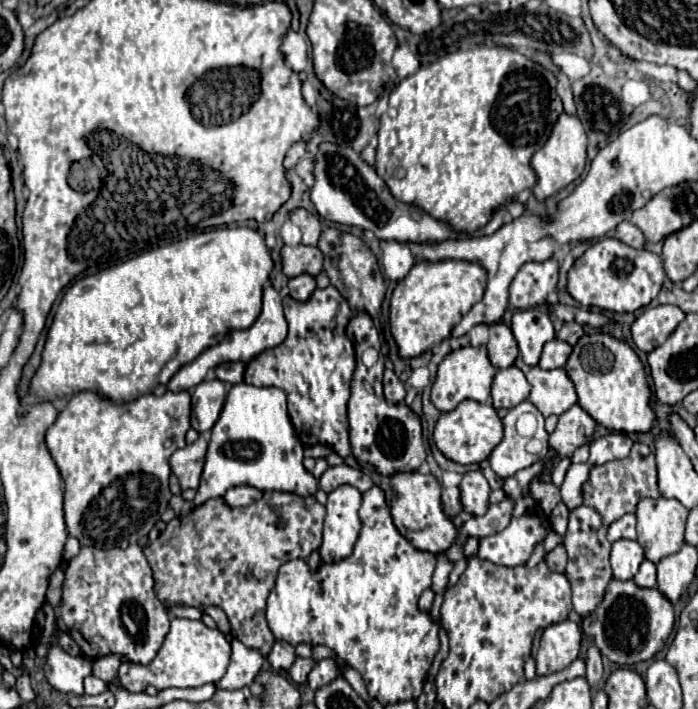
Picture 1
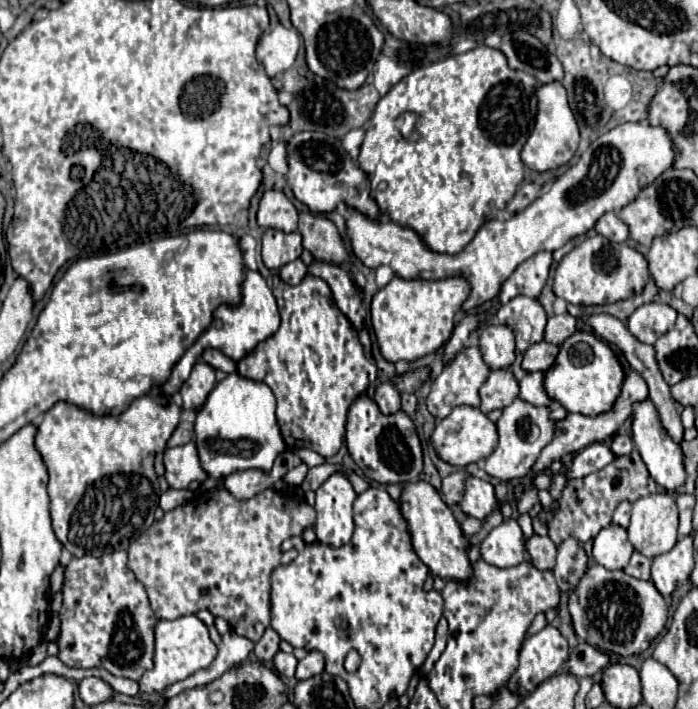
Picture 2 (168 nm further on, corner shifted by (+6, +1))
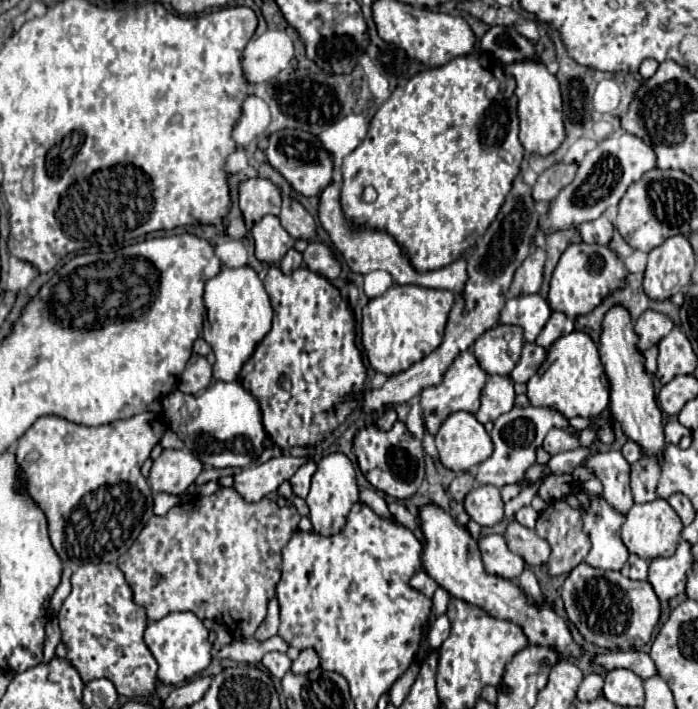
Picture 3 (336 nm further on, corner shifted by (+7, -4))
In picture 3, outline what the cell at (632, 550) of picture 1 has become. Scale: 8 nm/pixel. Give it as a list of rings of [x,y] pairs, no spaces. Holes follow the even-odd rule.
[[[573,485],[571,493],[563,497],[563,501],[575,509],[581,511],[581,521],[583,521],[583,529],[585,533],[589,535],[589,541],[591,541],[591,551],[587,553],[585,561],[593,567],[599,567],[599,569],[607,569],[607,571],[621,571],[621,567],[625,565],[627,561],[627,547],[623,545],[621,541],[621,535],[619,535],[619,529],[625,521],[625,515],[617,513],[613,507],[609,507],[609,503],[601,497],[601,495],[591,495],[587,493],[585,489],[581,489],[579,485]]]

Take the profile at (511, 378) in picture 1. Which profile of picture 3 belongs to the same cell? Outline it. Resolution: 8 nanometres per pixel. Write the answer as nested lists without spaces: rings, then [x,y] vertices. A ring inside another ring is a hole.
[[[491,375],[481,391],[481,407],[475,413],[477,421],[495,421],[499,415],[511,411],[515,402],[514,383],[510,377]]]

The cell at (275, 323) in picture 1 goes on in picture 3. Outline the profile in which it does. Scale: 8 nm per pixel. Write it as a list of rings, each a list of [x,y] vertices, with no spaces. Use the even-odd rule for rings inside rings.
[[[243,265],[241,269],[223,267],[213,279],[205,283],[203,303],[207,309],[203,321],[203,337],[213,347],[217,359],[213,365],[213,379],[235,381],[241,365],[251,357],[255,345],[271,329],[273,309],[269,303],[269,295],[265,293],[259,275],[249,265]]]

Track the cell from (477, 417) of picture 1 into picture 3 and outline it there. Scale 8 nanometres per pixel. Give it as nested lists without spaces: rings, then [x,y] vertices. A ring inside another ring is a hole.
[[[467,411],[453,413],[437,431],[435,445],[441,463],[451,471],[469,471],[493,453],[485,427]]]

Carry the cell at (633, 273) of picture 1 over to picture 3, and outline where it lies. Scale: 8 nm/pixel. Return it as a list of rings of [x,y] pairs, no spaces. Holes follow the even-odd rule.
[[[571,243],[555,271],[551,277],[551,285],[549,285],[549,307],[553,311],[561,311],[567,317],[575,319],[579,315],[587,315],[591,313],[611,291],[623,287],[625,283],[625,275],[627,269],[623,265],[623,261],[607,247],[607,245],[587,245],[587,243]]]

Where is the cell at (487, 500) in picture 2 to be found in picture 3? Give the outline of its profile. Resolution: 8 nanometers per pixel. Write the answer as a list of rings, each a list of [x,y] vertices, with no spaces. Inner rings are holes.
[[[493,485],[475,487],[465,497],[465,511],[475,523],[483,527],[493,527],[501,523],[505,513],[503,513],[503,499],[499,495],[499,489]]]

